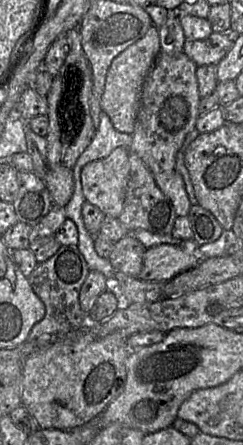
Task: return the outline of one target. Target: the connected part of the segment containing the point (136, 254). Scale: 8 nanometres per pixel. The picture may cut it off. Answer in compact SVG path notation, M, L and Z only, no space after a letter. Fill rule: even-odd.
M129 234L115 242L108 260L116 272L132 278L139 278L146 250L133 234Z

